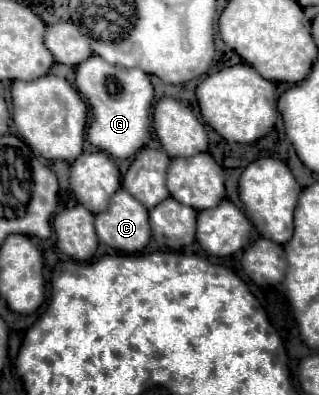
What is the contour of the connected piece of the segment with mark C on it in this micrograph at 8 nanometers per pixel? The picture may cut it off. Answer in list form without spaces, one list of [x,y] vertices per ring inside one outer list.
[[[120,189],[108,211],[96,215],[96,233],[100,243],[130,255],[140,253],[150,241],[148,209],[126,189]]]

